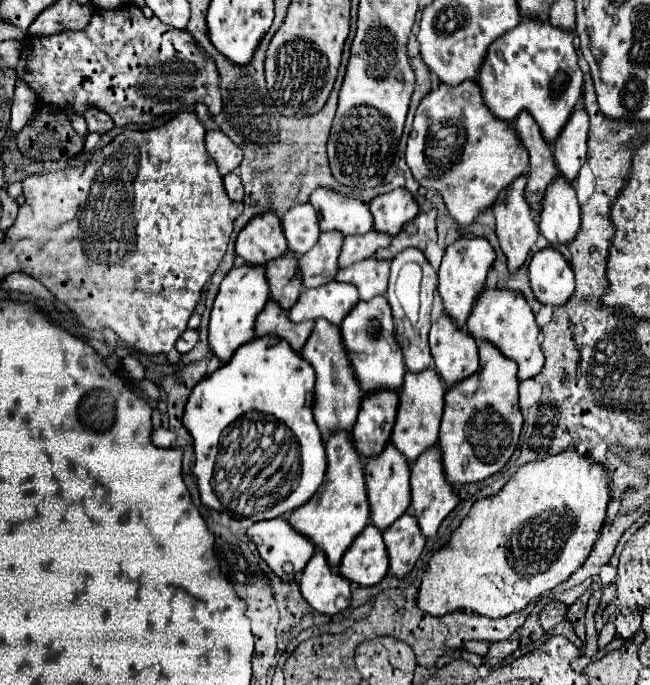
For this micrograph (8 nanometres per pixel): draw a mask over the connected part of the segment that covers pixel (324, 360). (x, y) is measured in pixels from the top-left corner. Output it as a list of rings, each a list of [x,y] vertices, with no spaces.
[[[317,320],[311,336],[301,350],[301,356],[307,362],[311,362],[311,366],[317,372],[313,416],[315,416],[315,422],[317,422],[323,438],[331,436],[337,430],[351,430],[357,420],[357,410],[359,410],[363,392],[355,378],[347,352],[343,348],[343,340],[339,336],[339,326],[327,322],[327,320]]]

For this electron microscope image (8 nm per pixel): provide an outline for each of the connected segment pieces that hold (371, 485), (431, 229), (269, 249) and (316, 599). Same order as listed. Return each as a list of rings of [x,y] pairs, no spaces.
[[[389,442],[379,454],[369,456],[365,460],[365,482],[367,482],[367,496],[371,506],[371,522],[385,530],[389,528],[401,514],[407,512],[411,502],[411,486],[409,486],[409,462],[403,454],[395,450]]]
[[[435,208],[429,212],[419,212],[409,224],[405,224],[405,228],[391,240],[389,248],[379,248],[375,258],[379,260],[391,260],[397,252],[401,252],[403,248],[419,248],[425,250],[425,244],[429,240],[437,240],[437,232],[435,232]]]
[[[265,212],[247,222],[239,232],[235,250],[247,264],[263,266],[275,256],[287,252],[287,240],[281,228],[281,218],[275,212]]]
[[[317,550],[311,560],[307,562],[301,578],[299,588],[303,598],[321,614],[337,614],[337,596],[351,598],[351,582],[343,578],[337,570],[329,568],[327,558],[321,550]]]

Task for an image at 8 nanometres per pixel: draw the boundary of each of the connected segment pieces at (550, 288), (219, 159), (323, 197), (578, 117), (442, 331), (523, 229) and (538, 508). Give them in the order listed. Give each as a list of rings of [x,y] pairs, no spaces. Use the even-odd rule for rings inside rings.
[[[553,246],[533,254],[529,264],[529,278],[533,294],[541,304],[561,306],[569,300],[575,288],[571,264]]]
[[[209,130],[205,142],[207,142],[207,152],[217,162],[221,176],[233,172],[241,164],[243,152],[221,130]]]
[[[317,188],[311,194],[311,206],[319,214],[323,232],[339,230],[341,234],[363,234],[373,228],[373,216],[365,202],[353,196],[339,194],[331,188]]]
[[[575,108],[567,124],[563,126],[563,132],[557,136],[553,144],[557,168],[567,180],[575,180],[579,168],[585,164],[587,134],[589,134],[589,116],[585,108]]]
[[[441,314],[431,326],[429,346],[435,360],[435,370],[447,386],[471,376],[479,368],[477,340],[449,320],[447,314]]]
[[[521,174],[511,184],[509,194],[501,194],[493,204],[497,220],[497,238],[503,254],[507,256],[511,272],[515,272],[525,262],[531,246],[539,236],[537,222],[531,214],[529,204],[523,198],[525,184],[527,184],[527,174]]]
[[[573,448],[521,466],[495,496],[477,500],[449,542],[431,556],[417,592],[417,608],[431,616],[473,610],[487,618],[503,618],[523,610],[533,598],[567,580],[587,560],[603,528],[609,504],[605,474],[601,464],[589,462]]]

